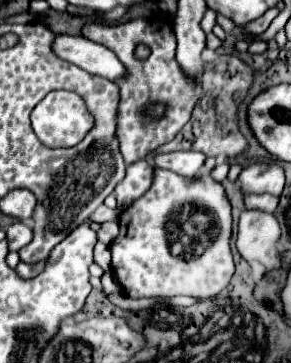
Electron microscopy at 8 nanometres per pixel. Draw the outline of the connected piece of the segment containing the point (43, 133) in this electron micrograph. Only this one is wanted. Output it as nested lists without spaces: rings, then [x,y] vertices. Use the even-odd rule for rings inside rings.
[[[54,91],[48,93],[32,111],[32,129],[38,139],[48,147],[74,147],[78,145],[94,127],[94,117],[88,111],[86,103],[80,95],[70,91]],[[52,97],[54,97],[54,113],[52,113]]]

